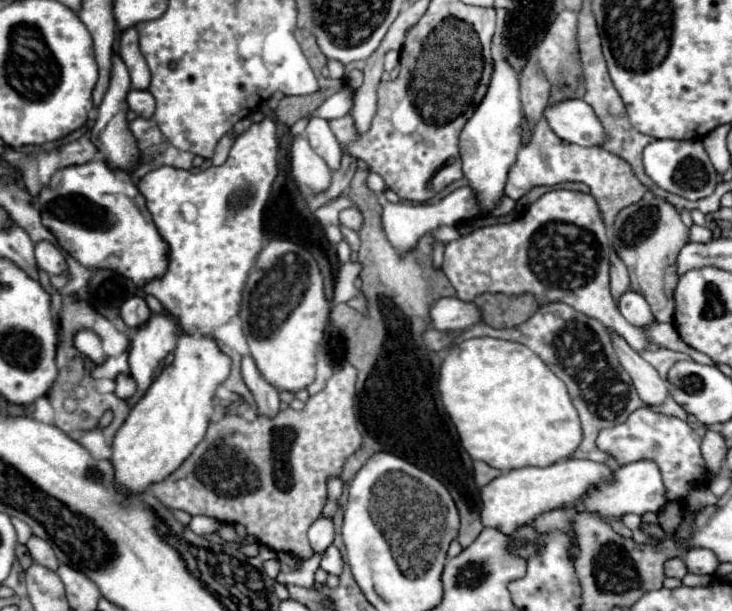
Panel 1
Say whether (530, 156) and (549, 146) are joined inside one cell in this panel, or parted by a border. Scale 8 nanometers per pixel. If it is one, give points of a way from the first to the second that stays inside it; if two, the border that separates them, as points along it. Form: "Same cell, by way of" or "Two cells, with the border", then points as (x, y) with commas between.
Same cell, by way of (538, 145)

